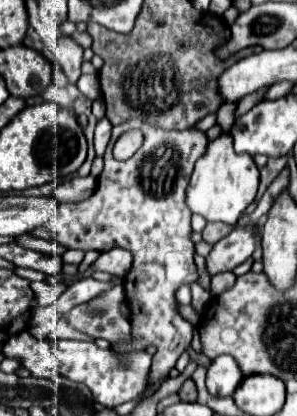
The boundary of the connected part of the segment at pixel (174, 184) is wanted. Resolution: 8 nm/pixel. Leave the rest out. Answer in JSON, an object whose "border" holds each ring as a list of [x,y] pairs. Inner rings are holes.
{"border":[[[127,121],[113,127],[111,141],[105,151],[105,169],[99,177],[95,193],[79,203],[59,205],[59,213],[49,225],[35,229],[35,237],[59,241],[69,249],[107,252],[114,247],[131,251],[133,265],[125,277],[125,301],[129,307],[131,341],[113,345],[117,355],[145,351],[149,345],[161,349],[165,367],[173,367],[179,355],[191,345],[193,325],[175,309],[175,291],[183,283],[199,279],[191,251],[191,211],[185,205],[185,189],[195,161],[205,153],[209,139],[199,129],[161,131],[143,121]],[[127,129],[139,129],[145,135],[143,147],[127,159],[113,159],[113,145]]]}

